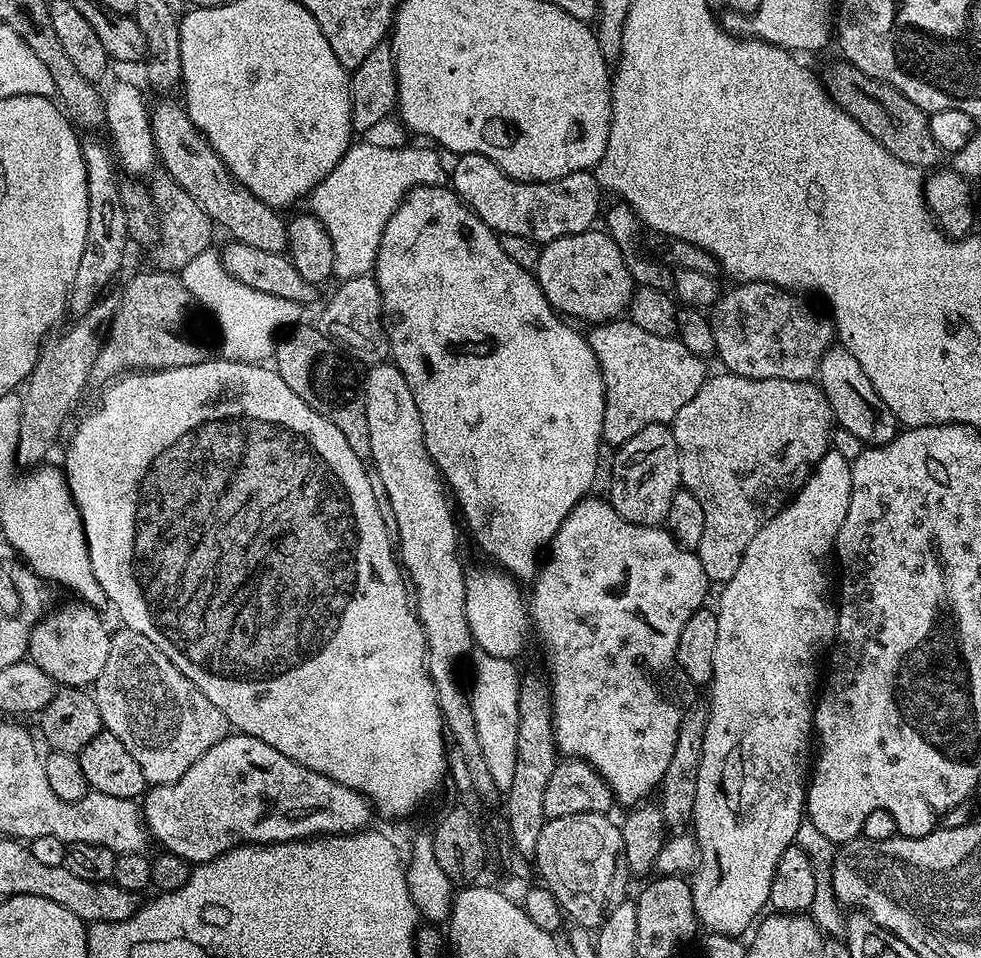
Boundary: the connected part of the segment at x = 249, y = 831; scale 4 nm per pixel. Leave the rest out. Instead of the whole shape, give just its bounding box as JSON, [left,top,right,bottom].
[142,734,374,866]

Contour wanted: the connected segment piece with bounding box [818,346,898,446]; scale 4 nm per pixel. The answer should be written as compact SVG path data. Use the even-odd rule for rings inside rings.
M833 346L822 358L820 371L818 373L818 383L824 392L824 397L828 400L828 405L832 408L835 423L839 427L850 430L850 434L855 436L866 446L875 446L890 442L898 431L898 421L896 416L878 398L878 390L874 390L874 382L866 378L866 370L858 363L858 358L850 354L850 350Z

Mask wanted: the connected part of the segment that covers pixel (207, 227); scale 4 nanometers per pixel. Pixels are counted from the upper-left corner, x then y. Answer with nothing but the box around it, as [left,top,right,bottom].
[150,175,214,272]

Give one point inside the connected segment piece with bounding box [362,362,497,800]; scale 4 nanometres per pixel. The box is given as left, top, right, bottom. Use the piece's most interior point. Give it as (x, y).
(426, 531)

